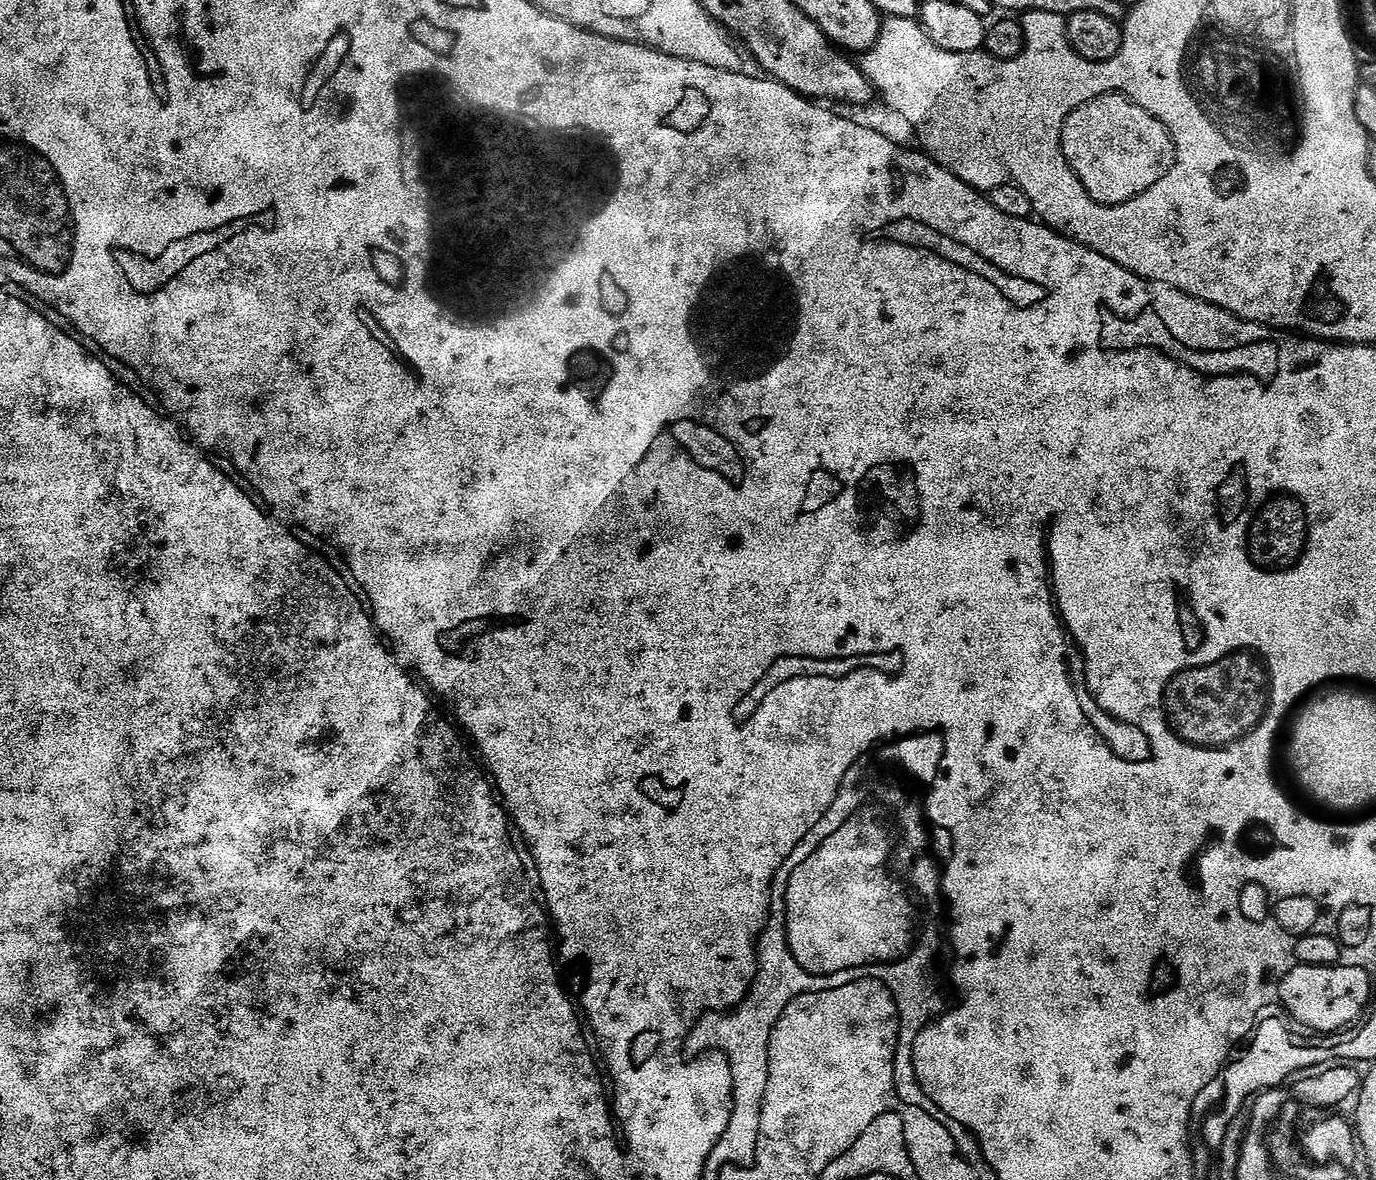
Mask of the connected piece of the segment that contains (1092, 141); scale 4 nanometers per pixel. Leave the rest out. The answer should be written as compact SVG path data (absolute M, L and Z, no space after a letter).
M1110 102L1110 104L1116 104L1114 108L1086 108L1085 106L1080 106L1073 109L1070 117L1067 118L1066 122L1063 124L1062 132L1062 144L1063 144L1063 154L1067 158L1069 166L1072 168L1072 172L1079 178L1082 182L1084 189L1090 194L1092 198L1100 205L1106 205L1112 207L1114 205L1122 205L1126 201L1139 199L1139 197L1160 181L1164 176L1167 176L1169 170L1173 167L1176 160L1176 144L1172 140L1172 135L1169 134L1168 128L1162 123L1161 120L1154 118L1144 107L1136 105L1133 108L1120 108L1118 104L1120 102Z

